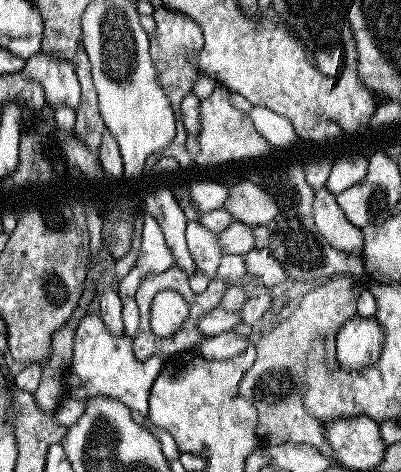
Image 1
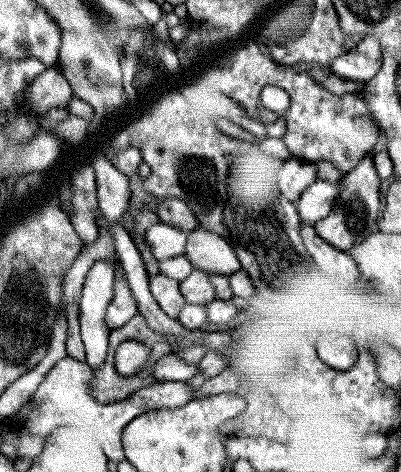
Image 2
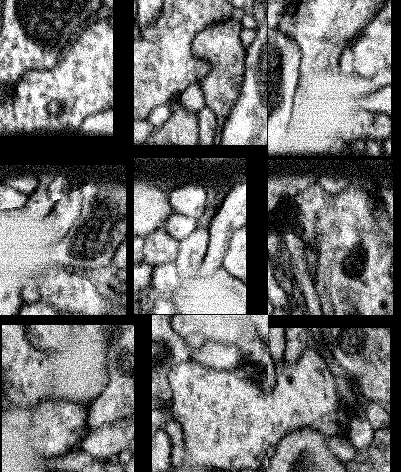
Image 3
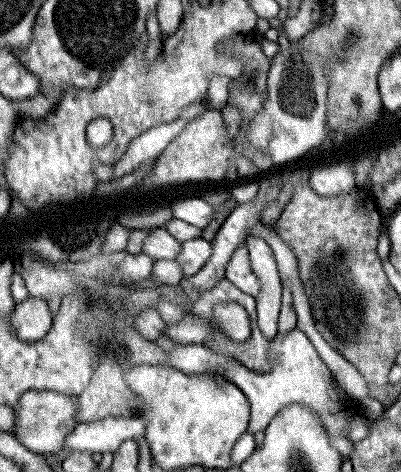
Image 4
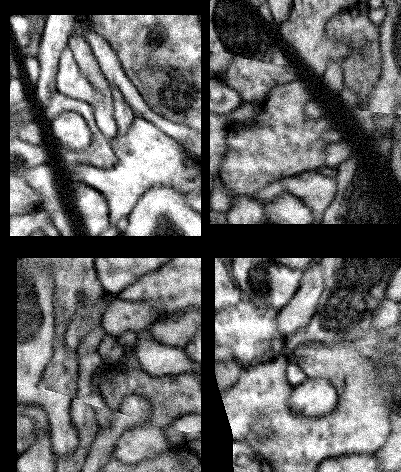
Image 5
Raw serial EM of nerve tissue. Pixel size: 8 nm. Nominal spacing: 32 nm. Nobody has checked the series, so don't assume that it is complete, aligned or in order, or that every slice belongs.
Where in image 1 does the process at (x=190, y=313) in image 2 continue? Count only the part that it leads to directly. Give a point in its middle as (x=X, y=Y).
(x=232, y=268)

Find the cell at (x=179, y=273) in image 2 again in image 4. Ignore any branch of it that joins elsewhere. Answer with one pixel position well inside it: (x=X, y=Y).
(x=181, y=231)

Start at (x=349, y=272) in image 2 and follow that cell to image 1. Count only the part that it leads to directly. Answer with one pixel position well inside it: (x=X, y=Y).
(x=329, y=221)

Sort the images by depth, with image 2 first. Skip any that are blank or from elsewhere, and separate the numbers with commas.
2, 4, 5, 3, 1

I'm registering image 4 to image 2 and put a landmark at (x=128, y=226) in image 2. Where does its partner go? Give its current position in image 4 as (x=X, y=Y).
(x=231, y=207)

